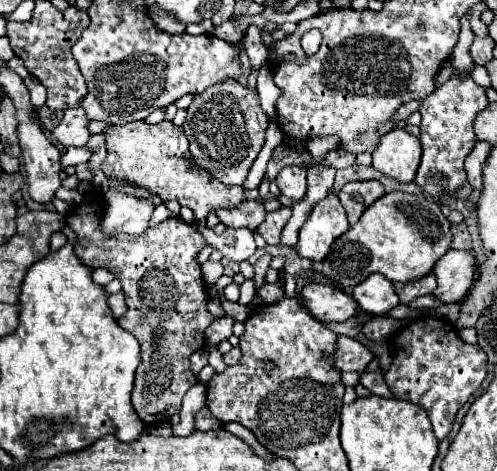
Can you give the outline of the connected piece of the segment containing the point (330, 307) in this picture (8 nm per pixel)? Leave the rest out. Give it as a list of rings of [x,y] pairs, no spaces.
[[[310,283],[300,293],[314,317],[326,321],[346,321],[358,313],[358,303],[338,287]]]

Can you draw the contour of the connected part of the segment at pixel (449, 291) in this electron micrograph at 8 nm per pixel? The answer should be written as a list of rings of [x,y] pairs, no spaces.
[[[448,251],[434,265],[434,275],[438,287],[430,293],[442,303],[460,303],[464,299],[464,291],[470,289],[474,281],[476,259],[468,251]]]

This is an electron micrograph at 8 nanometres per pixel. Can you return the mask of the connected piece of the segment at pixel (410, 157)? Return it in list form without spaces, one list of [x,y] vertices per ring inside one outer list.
[[[392,129],[374,149],[372,165],[386,177],[394,177],[400,183],[410,183],[418,171],[420,157],[420,139],[404,129]]]

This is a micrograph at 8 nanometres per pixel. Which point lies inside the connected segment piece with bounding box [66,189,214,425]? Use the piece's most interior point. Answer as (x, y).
(160, 277)

